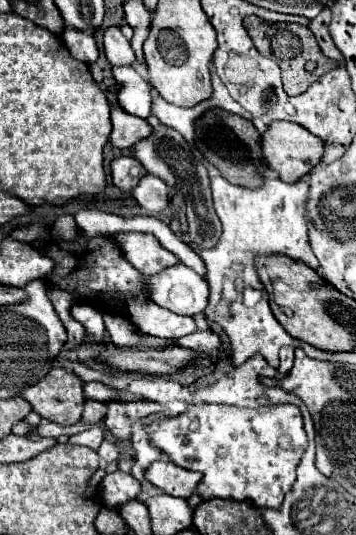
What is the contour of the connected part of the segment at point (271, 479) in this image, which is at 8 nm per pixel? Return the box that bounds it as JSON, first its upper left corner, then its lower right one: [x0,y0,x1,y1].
[149,404,307,508]

